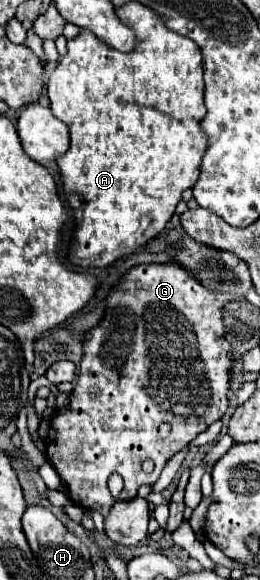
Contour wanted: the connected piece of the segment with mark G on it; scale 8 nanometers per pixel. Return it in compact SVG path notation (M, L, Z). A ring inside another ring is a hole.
M138 264L134 266L116 286L114 290L108 294L106 298L106 310L104 310L104 318L100 320L100 324L96 328L92 328L84 342L82 342L82 362L80 362L80 372L78 372L78 384L72 392L72 410L68 412L58 412L52 422L50 422L50 432L46 436L46 456L50 460L50 464L54 464L56 472L60 474L60 478L66 482L68 492L72 502L76 502L78 506L82 506L84 510L98 510L102 516L108 516L112 504L116 502L116 498L110 494L108 490L108 478L112 474L120 474L124 478L124 490L120 492L118 500L132 500L138 494L138 488L144 484L154 484L164 468L164 464L176 454L180 452L190 440L194 440L200 432L204 432L212 422L220 420L224 416L224 412L230 406L228 400L228 392L230 392L230 380L232 380L232 364L234 364L234 350L230 346L230 342L226 342L224 338L224 324L222 324L222 308L224 304L228 304L234 296L232 294L224 294L218 290L210 290L206 288L202 282L198 282L198 278L194 274L190 274L184 266L180 264ZM166 422L170 424L170 436L168 438L160 438L158 436L158 428L160 424ZM144 460L152 460L156 464L152 474L144 474L142 472L142 462Z

